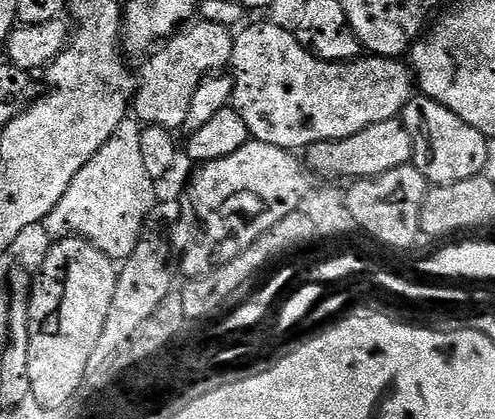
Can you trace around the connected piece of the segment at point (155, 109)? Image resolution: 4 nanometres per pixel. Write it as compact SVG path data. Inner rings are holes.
M198 19L195 20L189 27L183 28L181 31L175 33L174 36L169 38L169 40L167 40L161 47L155 48L153 52L151 52L149 56L145 58L144 64L146 64L146 66L143 67L142 73L140 69L140 76L136 81L136 92L134 95L134 104L132 106L133 116L137 118L137 120L141 122L143 126L159 125L160 127L164 127L165 129L169 129L171 131L181 130L184 119L188 119L188 106L192 104L192 95L196 95L196 87L200 87L200 83L202 80L204 80L205 77L210 76L212 73L225 70L227 66L229 66L230 60L232 59L234 38L235 34L231 32L229 28L222 26L220 23L208 22Z

